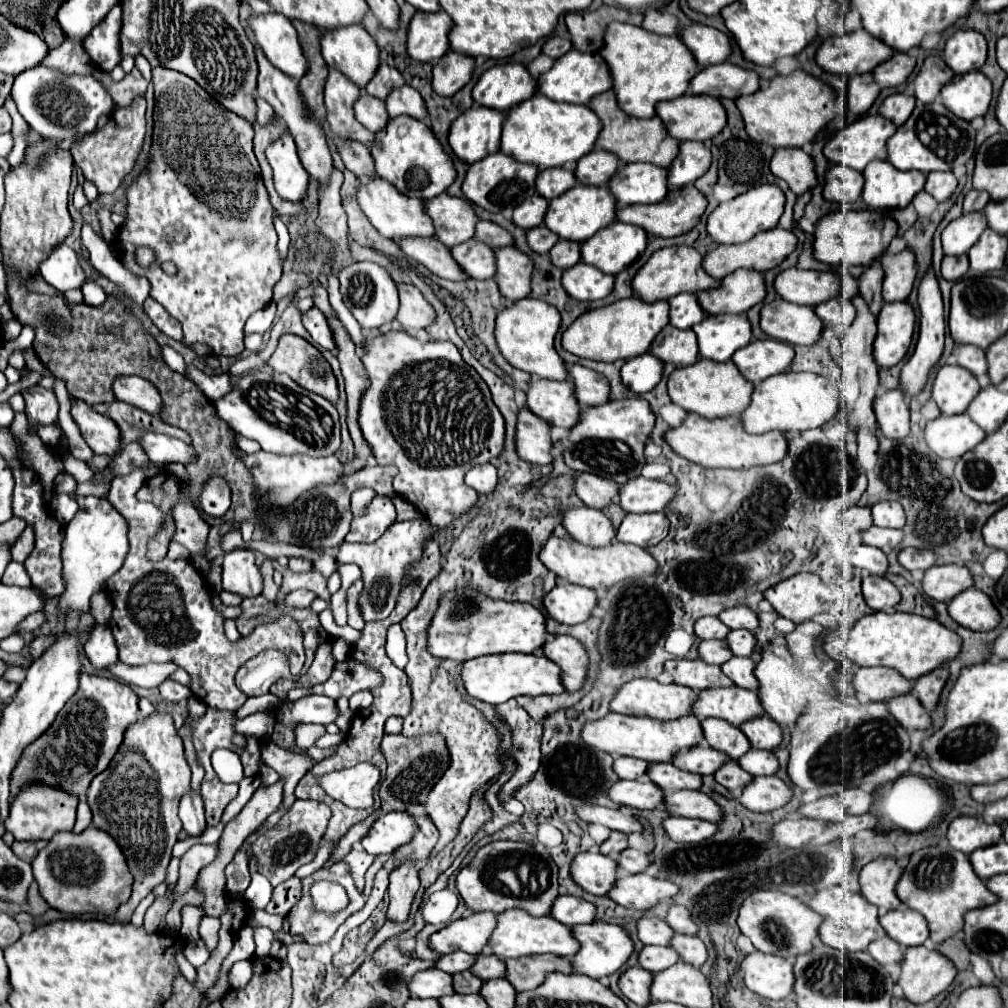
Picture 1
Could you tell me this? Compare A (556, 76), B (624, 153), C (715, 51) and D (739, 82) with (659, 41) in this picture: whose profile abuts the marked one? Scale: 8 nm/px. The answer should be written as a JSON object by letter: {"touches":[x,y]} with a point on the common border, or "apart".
{"A":{"touches":[607,68]},"B":{"touches":[625,112]},"C":{"touches":[688,49]},"D":{"touches":[689,81]}}

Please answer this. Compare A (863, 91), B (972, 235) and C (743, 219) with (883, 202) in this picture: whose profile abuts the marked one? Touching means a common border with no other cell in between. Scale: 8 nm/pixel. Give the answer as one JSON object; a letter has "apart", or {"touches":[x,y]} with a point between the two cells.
{"A":"apart","B":"apart","C":"apart"}

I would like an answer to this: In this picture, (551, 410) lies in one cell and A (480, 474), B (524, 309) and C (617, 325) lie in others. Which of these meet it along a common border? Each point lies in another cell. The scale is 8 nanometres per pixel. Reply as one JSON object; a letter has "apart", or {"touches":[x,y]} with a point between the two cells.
{"A":"apart","B":{"touches":[549,378]},"C":"apart"}

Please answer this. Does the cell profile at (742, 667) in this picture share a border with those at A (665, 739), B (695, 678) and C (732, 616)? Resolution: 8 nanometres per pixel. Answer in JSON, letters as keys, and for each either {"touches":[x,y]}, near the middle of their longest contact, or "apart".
{"A":"apart","B":{"touches":[725,675]},"C":"apart"}

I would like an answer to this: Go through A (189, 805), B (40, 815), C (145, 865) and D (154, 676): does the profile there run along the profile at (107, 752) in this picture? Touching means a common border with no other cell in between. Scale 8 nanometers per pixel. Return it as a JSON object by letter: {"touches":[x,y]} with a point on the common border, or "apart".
{"A":"apart","B":{"touches":[47,786]},"C":{"touches":[111,759]},"D":{"touches":[120,680]}}

